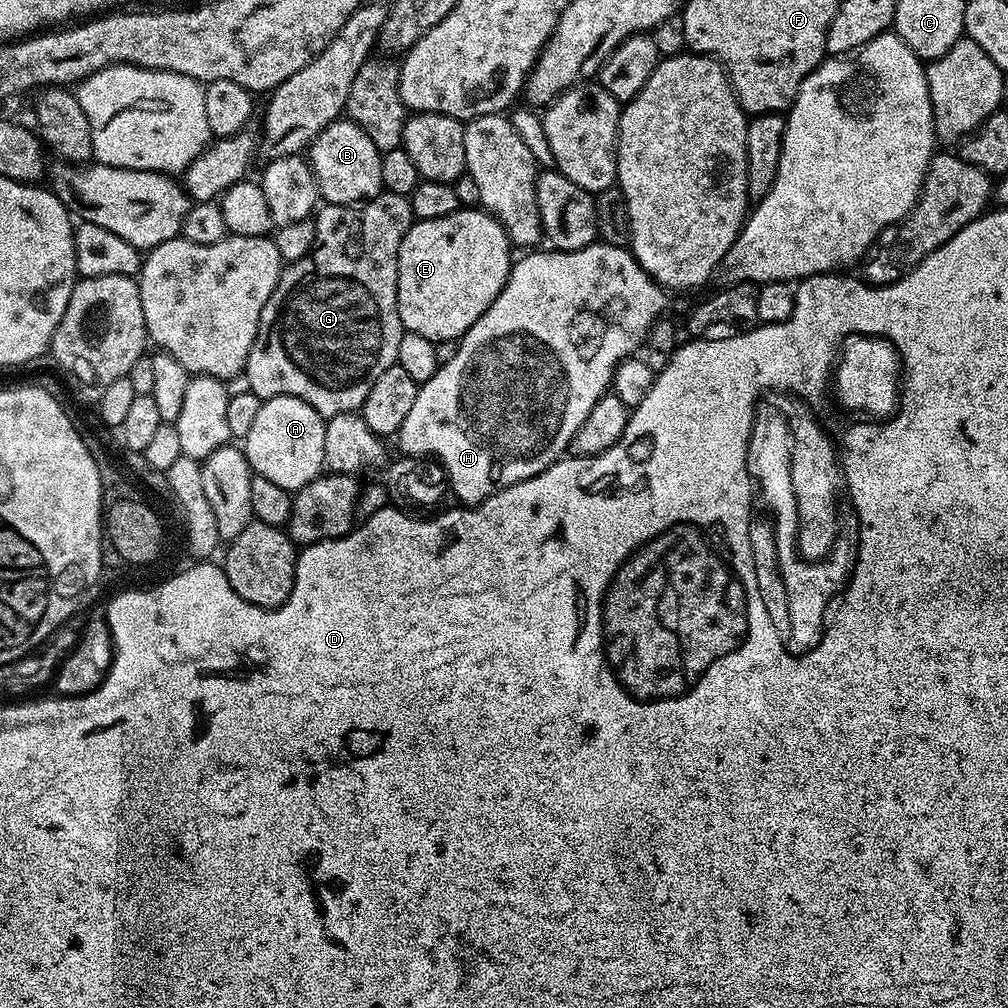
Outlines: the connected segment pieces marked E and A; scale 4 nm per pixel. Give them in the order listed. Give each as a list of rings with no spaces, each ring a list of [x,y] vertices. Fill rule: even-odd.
[[[461,207],[446,218],[422,220],[406,234],[398,250],[398,294],[396,305],[405,332],[429,336],[433,342],[457,340],[486,314],[489,304],[504,289],[514,263],[514,245],[506,230],[490,213],[479,207]]]
[[[275,396],[263,401],[257,416],[254,417],[250,434],[246,434],[242,438],[242,447],[244,449],[244,456],[248,459],[248,465],[252,467],[255,475],[274,482],[274,486],[282,486],[282,490],[286,490],[290,494],[296,493],[299,488],[314,482],[314,478],[318,478],[325,471],[325,423],[325,417],[320,416],[318,410],[314,410],[314,406],[310,406],[293,396]]]

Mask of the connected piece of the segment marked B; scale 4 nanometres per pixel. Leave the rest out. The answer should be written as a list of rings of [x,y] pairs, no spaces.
[[[341,118],[327,124],[306,149],[306,159],[316,179],[320,200],[324,204],[355,206],[380,195],[384,191],[381,155],[366,132],[353,120]]]

